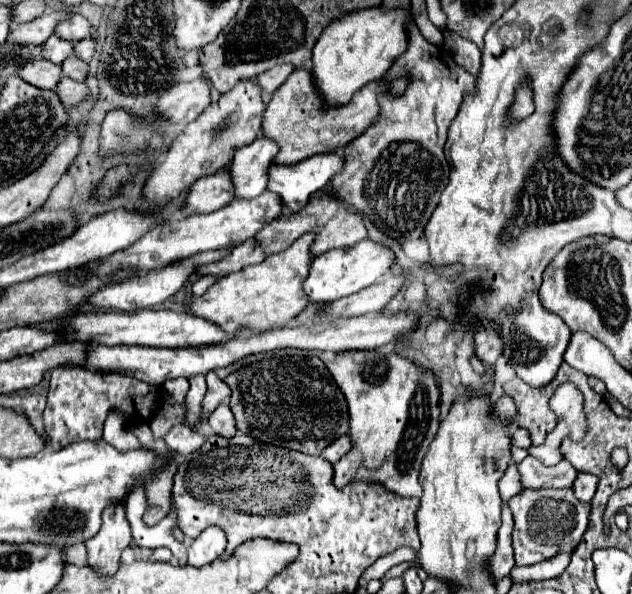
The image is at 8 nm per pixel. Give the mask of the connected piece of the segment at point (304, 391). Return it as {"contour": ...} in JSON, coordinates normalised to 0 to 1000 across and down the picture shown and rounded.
{"contour":[[[435,598],[435,601],[426,601],[426,604],[416,604],[416,608],[403,608],[397,614],[388,614],[381,618],[378,625],[366,628],[356,645],[366,652],[369,665],[366,665],[366,692],[375,705],[375,726],[388,729],[388,732],[397,732],[416,746],[426,746],[426,749],[441,749],[441,753],[454,753],[454,756],[467,756],[467,759],[476,759],[476,763],[486,763],[486,766],[508,766],[511,756],[524,746],[524,739],[533,739],[536,732],[546,732],[549,729],[549,678],[546,678],[546,668],[543,662],[536,658],[533,645],[527,641],[527,635],[517,628],[517,618],[514,611],[502,601],[502,598]]]}

